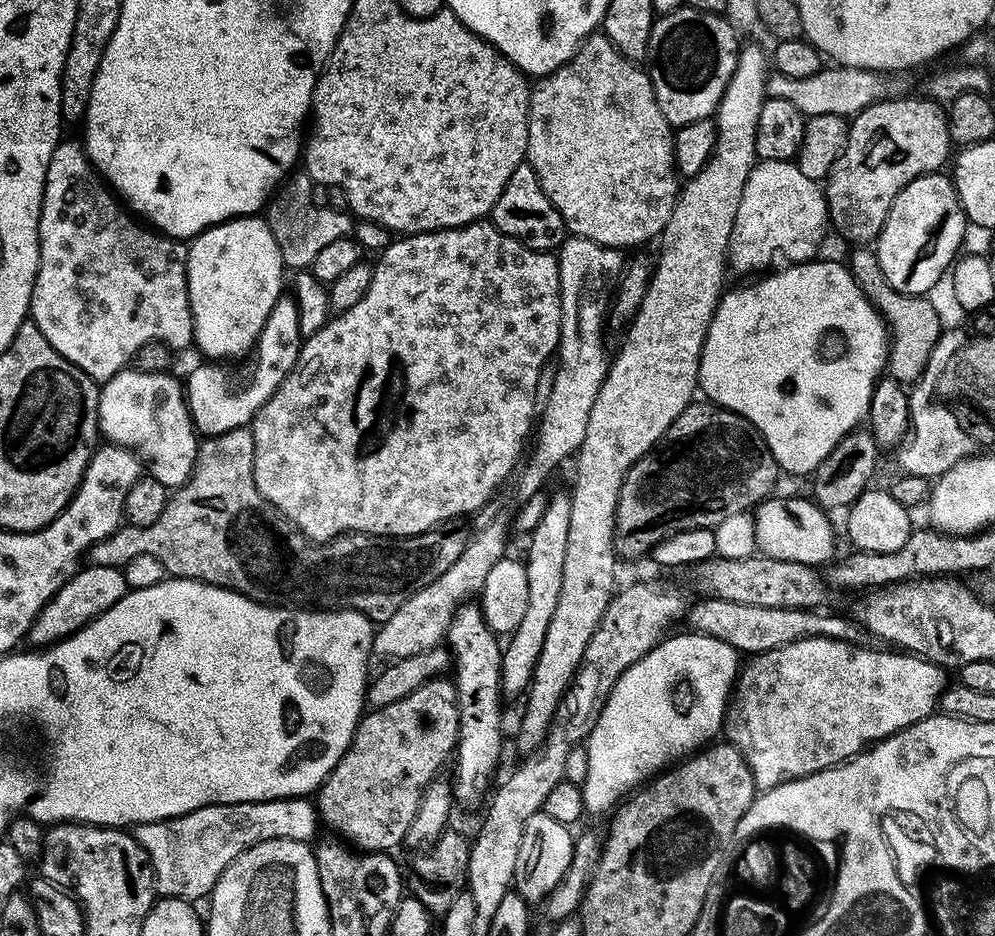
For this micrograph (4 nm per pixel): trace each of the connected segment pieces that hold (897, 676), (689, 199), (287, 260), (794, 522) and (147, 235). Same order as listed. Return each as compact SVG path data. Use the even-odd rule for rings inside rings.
M815 636L769 652L757 652L745 668L743 665L739 669L722 732L728 735L725 736L727 743L744 755L760 792L776 788L786 778L809 776L843 764L863 753L873 742L925 720L937 711L940 694L946 687L945 673L940 665L900 650L875 652L860 646L856 642Z
M745 43L743 47L741 47L740 57L736 63L734 74L726 86L726 94L722 94L722 102L718 106L714 117L716 122L714 150L710 154L706 166L702 166L702 170L698 170L698 174L689 176L683 181L680 195L676 198L674 214L670 214L670 222L666 222L663 232L661 232L658 237L660 257L656 260L656 268L654 264L654 267L651 269L648 289L644 291L644 297L638 306L636 315L632 317L630 323L627 325L627 328L629 327L628 333L625 334L624 341L620 344L620 353L618 353L617 356L615 353L615 355L611 357L608 373L602 382L602 386L598 390L598 398L594 398L594 406L590 406L590 422L586 422L586 438L582 438L582 446L574 457L576 477L572 480L572 488L570 487L570 495L572 497L572 501L570 502L570 535L566 538L566 563L562 566L562 590L558 593L558 606L554 606L554 618L550 618L550 630L546 630L546 642L542 642L542 654L538 654L538 662L534 666L532 682L528 685L526 699L523 701L523 703L525 702L524 717L521 718L520 729L516 732L516 748L520 751L520 754L531 754L535 752L544 740L544 735L548 732L548 723L552 721L554 710L558 708L558 702L564 696L564 691L570 686L570 682L582 662L582 654L586 654L586 646L590 642L590 638L594 638L594 630L598 630L598 626L604 617L604 611L608 608L608 603L617 591L616 560L618 561L618 553L614 547L614 541L616 539L616 503L618 502L618 494L620 493L622 482L626 478L630 466L634 466L634 462L638 462L638 458L642 458L651 453L657 442L666 434L666 430L670 430L670 426L676 421L678 414L682 414L682 410L686 410L689 404L693 403L695 396L692 395L697 395L702 346L704 345L704 339L708 333L712 316L716 312L716 308L720 304L720 297L726 288L726 285L724 285L724 272L726 273L726 265L728 264L728 240L731 238L731 231L734 229L734 222L738 215L739 200L742 198L742 192L746 187L746 180L750 177L750 172L757 163L756 151L754 150L754 134L758 126L758 113L762 111L762 106L766 99L766 87L769 75L769 53L767 51L763 52L756 44Z
M297 171L291 179L279 185L278 191L266 205L270 234L274 234L274 242L278 242L282 262L288 270L311 269L314 258L318 258L318 253L330 246L330 242L338 242L338 238L343 236L351 237L354 232L353 217L348 212L339 212L323 203L316 204L312 188L314 189L314 182L308 177L308 173Z
M773 494L754 509L757 549L763 555L778 558L782 562L827 565L837 555L836 536L832 533L832 524L828 521L828 516L829 513L811 499Z
M68 138L61 139L57 144L54 154L50 154L50 166L46 166L46 182L44 183L44 201L40 207L40 265L36 281L32 287L32 307L30 309L31 323L42 330L46 342L62 354L74 366L78 366L94 381L103 382L112 376L116 376L129 367L130 361L135 357L136 352L146 342L162 342L173 350L179 348L192 348L194 337L192 335L192 307L188 301L188 290L186 287L186 261L188 259L187 247L181 241L173 240L151 227L145 226L117 197L111 187L102 179L99 172L92 166L84 151L83 143L76 144Z

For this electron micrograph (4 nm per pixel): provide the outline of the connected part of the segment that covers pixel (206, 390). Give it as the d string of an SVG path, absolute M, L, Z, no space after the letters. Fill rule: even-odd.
M282 294L270 310L270 318L266 318L266 326L262 326L260 337L256 339L256 347L251 353L252 365L239 384L230 373L216 362L200 364L186 380L186 399L192 411L192 422L196 425L201 437L226 434L235 428L251 425L252 420L262 410L264 403L282 386L282 382L294 370L300 357L300 319L295 295Z

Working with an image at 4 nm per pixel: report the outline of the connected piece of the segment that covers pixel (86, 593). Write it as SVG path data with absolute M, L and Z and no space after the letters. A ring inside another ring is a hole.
M81 567L72 579L65 582L62 590L50 598L48 605L41 610L38 618L26 637L32 646L51 646L68 636L75 634L79 628L85 628L96 616L102 615L110 606L114 606L130 591L123 571L118 568Z

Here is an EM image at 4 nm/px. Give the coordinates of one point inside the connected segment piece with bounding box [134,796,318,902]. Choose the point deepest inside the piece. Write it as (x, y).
(188, 853)

